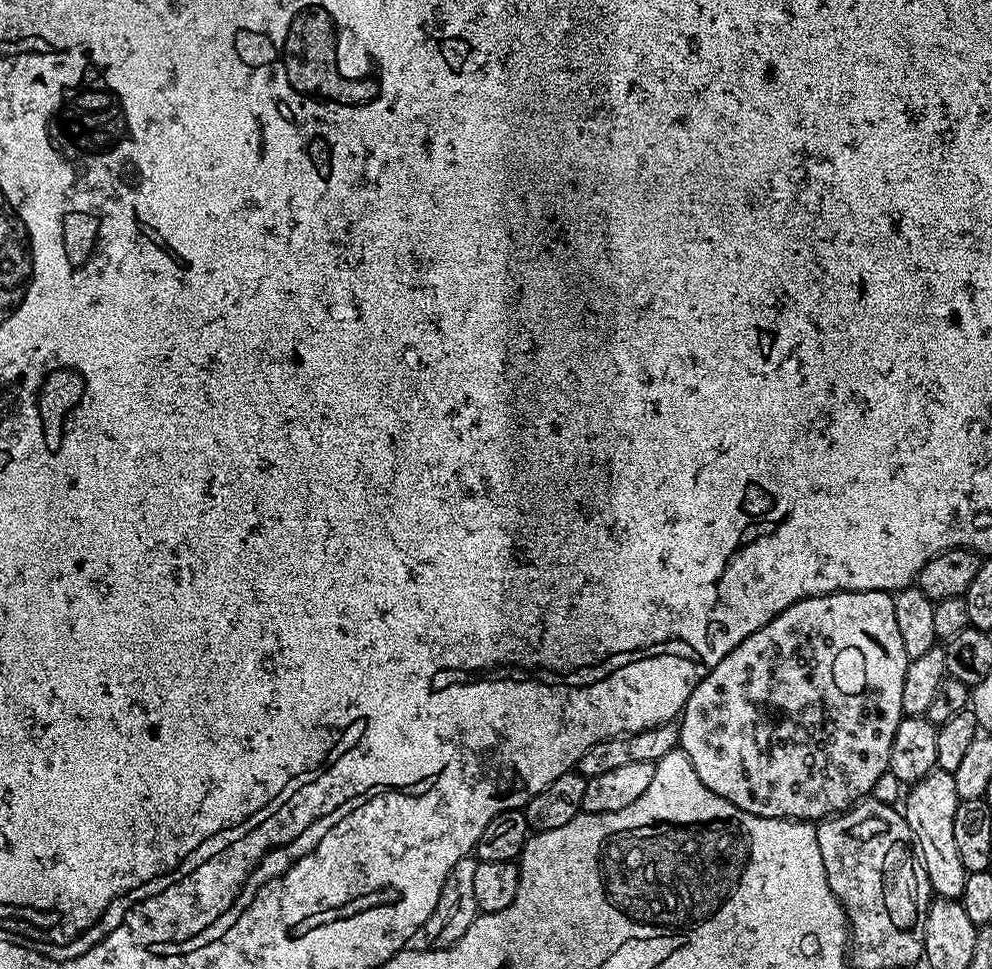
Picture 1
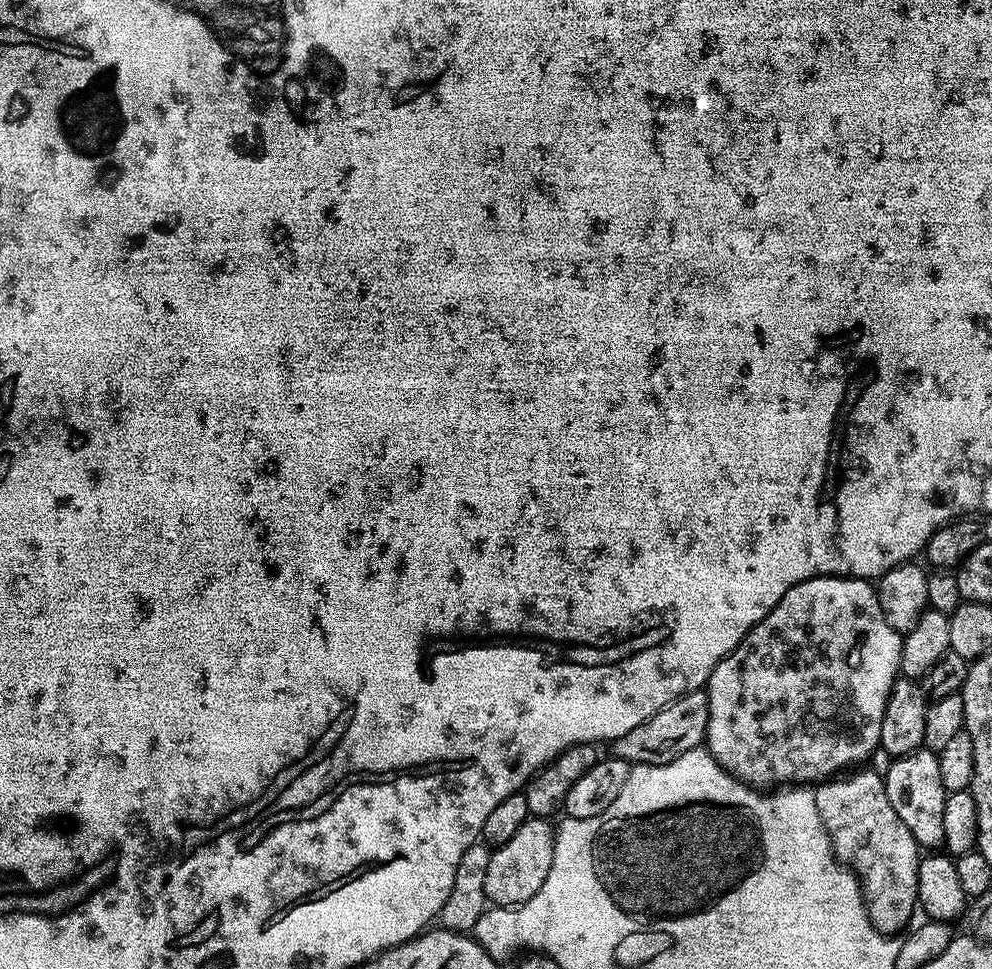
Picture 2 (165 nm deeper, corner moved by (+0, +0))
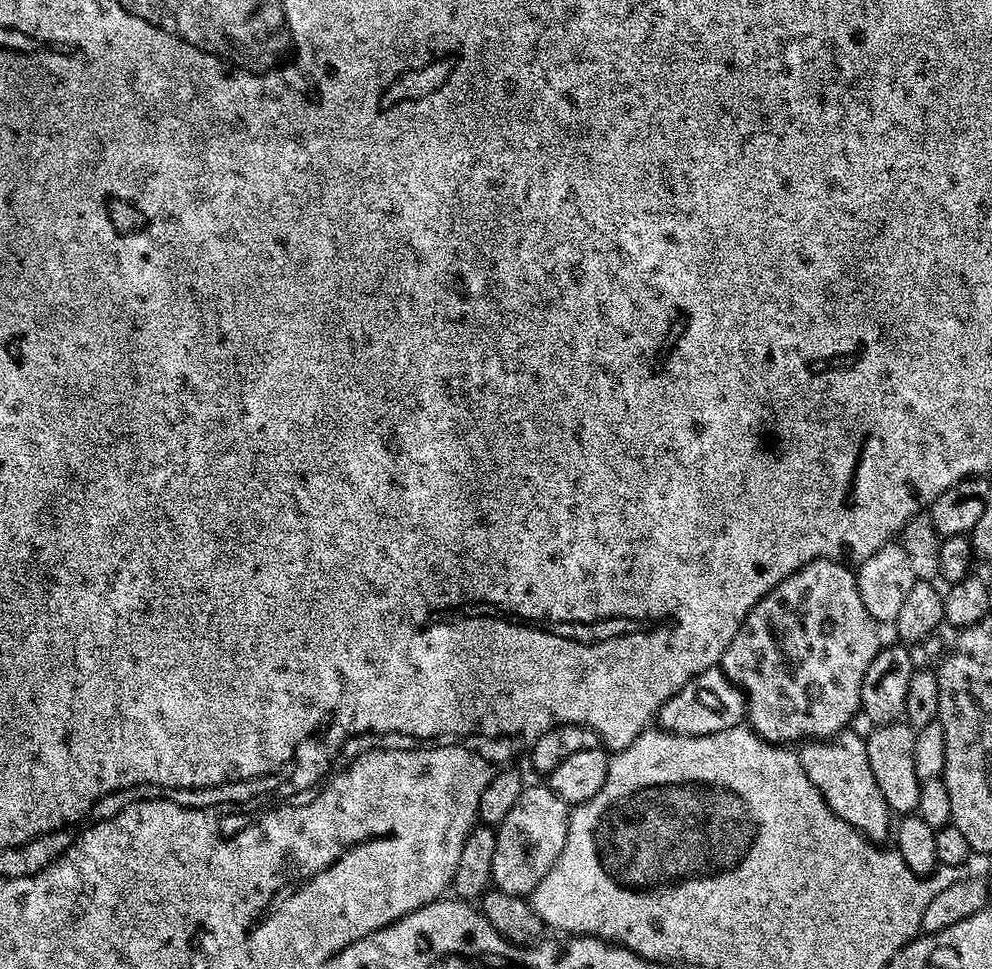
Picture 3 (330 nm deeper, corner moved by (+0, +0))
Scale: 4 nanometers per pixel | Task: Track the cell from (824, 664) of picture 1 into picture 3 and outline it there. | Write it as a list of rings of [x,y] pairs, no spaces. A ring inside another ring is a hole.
[[[811,560],[806,566],[802,566],[794,574],[790,574],[790,578],[786,578],[778,586],[774,586],[774,590],[770,590],[770,594],[766,594],[752,607],[750,614],[742,622],[738,634],[734,634],[730,646],[724,651],[724,657],[720,660],[719,667],[723,668],[725,674],[744,691],[744,698],[748,701],[747,723],[752,731],[758,733],[766,743],[792,746],[805,738],[826,740],[845,731],[851,725],[857,712],[861,711],[860,695],[862,694],[863,679],[866,678],[866,672],[874,662],[875,656],[882,649],[879,630],[881,631],[878,621],[866,610],[866,606],[862,606],[862,594],[858,594],[855,571],[834,560]]]

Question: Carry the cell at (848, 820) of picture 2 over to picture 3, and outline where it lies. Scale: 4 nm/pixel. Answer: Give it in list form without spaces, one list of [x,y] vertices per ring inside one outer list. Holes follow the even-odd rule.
[[[845,730],[826,740],[809,739],[801,743],[798,755],[802,770],[806,770],[806,778],[810,778],[812,785],[824,795],[834,815],[845,820],[868,840],[884,842],[887,836],[889,839],[894,828],[894,816],[870,770],[866,739]]]

